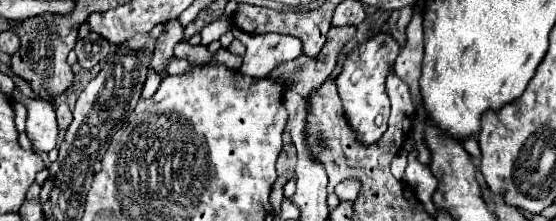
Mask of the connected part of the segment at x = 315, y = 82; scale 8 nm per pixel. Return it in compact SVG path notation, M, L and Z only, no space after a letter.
M330 27L326 45L322 47L322 53L314 59L310 57L300 57L288 63L282 63L270 77L282 79L290 83L290 89L300 93L302 97L308 97L314 89L318 89L330 71L336 65L336 59L340 55L340 49L354 37L356 27Z

